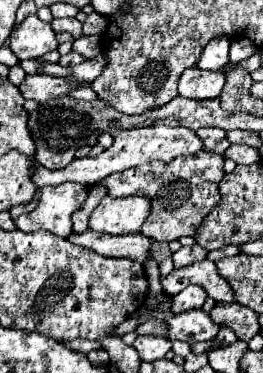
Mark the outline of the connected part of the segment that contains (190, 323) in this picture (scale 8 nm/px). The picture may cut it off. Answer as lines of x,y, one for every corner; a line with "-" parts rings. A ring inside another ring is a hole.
203,309
183,311
173,319
169,319
167,325
169,325
171,341
179,339
179,341
187,341
189,345
195,345
199,341
211,341
219,333
219,325

